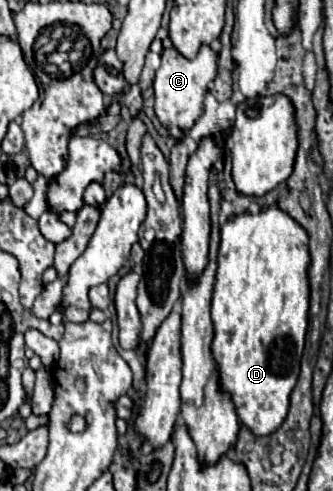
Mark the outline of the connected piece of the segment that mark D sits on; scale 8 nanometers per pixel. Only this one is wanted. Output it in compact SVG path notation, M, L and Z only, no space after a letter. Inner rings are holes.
M276 203L264 207L258 215L246 211L230 217L222 225L220 233L222 241L218 251L218 273L212 295L212 353L220 369L220 387L232 395L242 425L252 429L256 435L270 435L286 419L288 401L300 373L300 357L304 351L310 307L308 233L304 233L304 229L300 229L300 225L296 225L288 213L276 209Z

